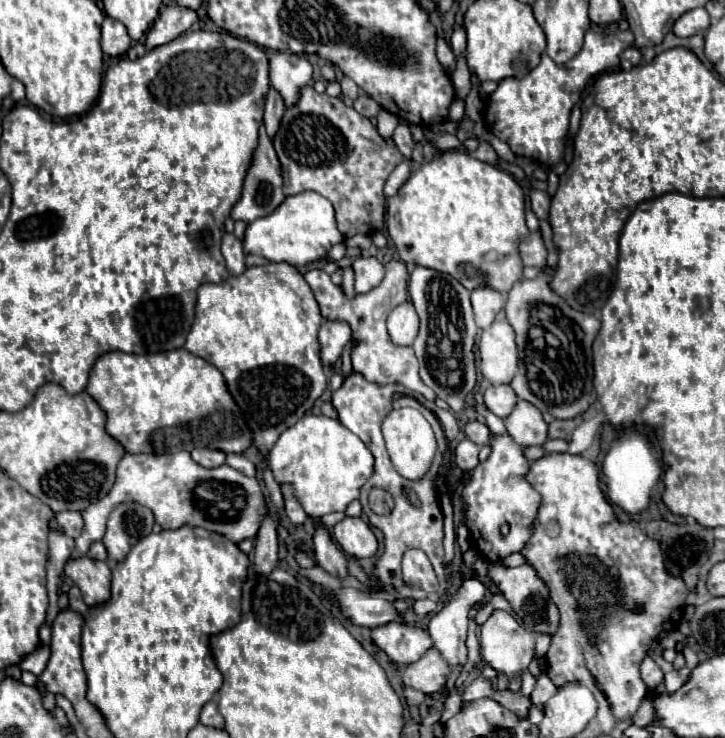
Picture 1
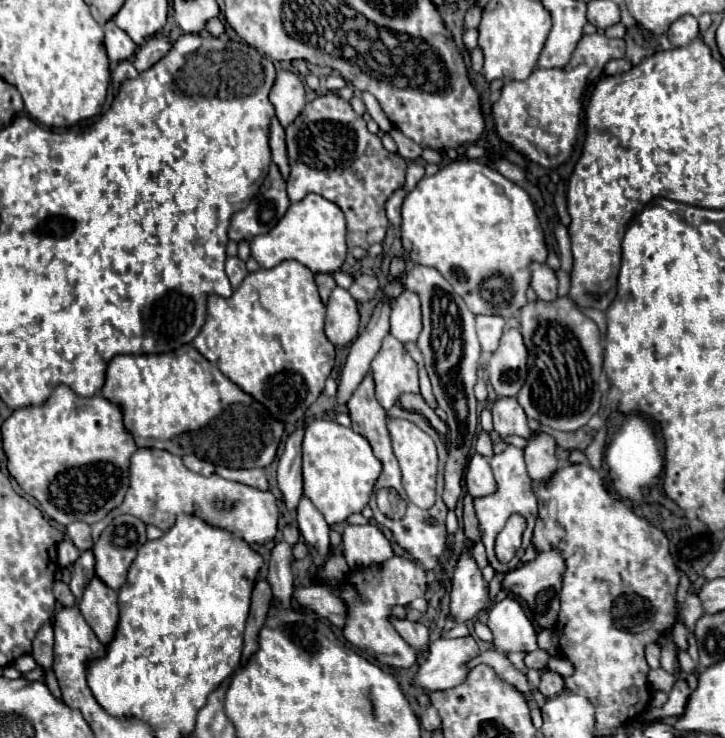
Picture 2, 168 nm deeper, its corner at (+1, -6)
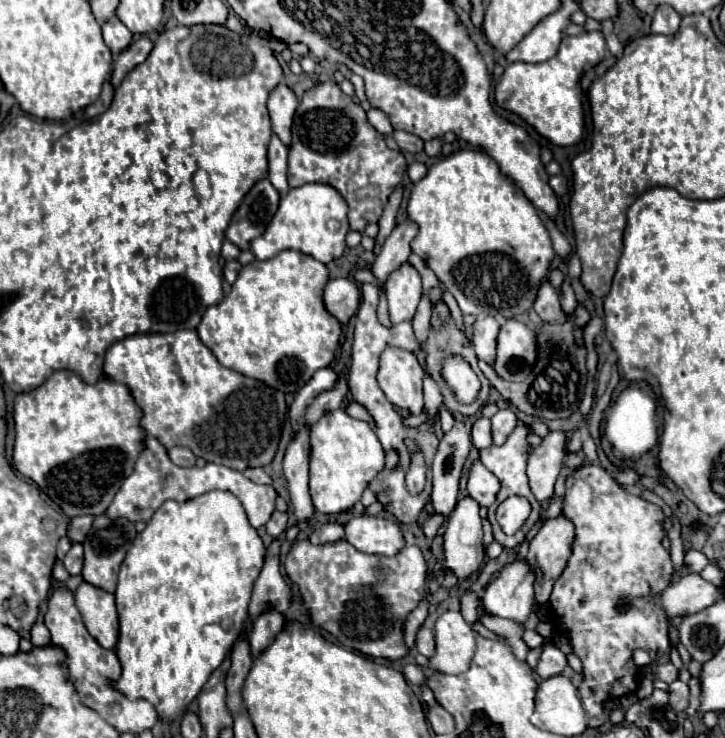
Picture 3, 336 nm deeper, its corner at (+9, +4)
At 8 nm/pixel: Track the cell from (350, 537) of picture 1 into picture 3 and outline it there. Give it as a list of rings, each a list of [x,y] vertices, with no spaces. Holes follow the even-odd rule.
[[[372,515],[352,517],[346,523],[346,539],[362,553],[394,557],[404,547],[404,535],[396,521]]]

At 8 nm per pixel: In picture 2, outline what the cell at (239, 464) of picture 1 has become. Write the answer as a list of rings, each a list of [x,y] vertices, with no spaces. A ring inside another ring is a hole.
[[[218,467],[216,473],[222,475],[224,479],[232,479],[232,481],[238,481],[238,483],[262,489],[262,491],[268,489],[268,481],[266,481],[262,469],[228,469],[228,467]]]

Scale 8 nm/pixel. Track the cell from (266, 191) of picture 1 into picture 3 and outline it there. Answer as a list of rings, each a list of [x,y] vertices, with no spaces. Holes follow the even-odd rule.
[[[268,179],[258,181],[234,213],[234,223],[230,223],[226,231],[228,241],[232,241],[242,251],[250,249],[250,241],[260,237],[274,217],[278,201],[280,193],[272,187],[272,183]]]

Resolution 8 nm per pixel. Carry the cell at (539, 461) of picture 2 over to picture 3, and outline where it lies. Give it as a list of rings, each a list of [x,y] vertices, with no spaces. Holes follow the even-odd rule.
[[[550,431],[542,445],[536,447],[528,459],[528,479],[534,497],[544,503],[554,495],[554,483],[562,469],[562,459],[566,455],[566,433]]]

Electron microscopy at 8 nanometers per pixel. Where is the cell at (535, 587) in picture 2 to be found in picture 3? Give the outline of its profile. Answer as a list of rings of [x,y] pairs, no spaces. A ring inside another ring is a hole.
[[[558,515],[556,519],[548,519],[538,535],[530,541],[526,561],[538,573],[536,603],[542,605],[550,599],[552,587],[572,555],[574,535],[572,521],[568,521],[564,515]]]

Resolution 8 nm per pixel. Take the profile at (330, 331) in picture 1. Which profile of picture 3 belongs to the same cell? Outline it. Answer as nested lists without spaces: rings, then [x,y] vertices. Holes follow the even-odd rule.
[[[330,279],[324,289],[326,309],[340,321],[348,323],[348,319],[358,311],[360,305],[360,289],[354,279]]]

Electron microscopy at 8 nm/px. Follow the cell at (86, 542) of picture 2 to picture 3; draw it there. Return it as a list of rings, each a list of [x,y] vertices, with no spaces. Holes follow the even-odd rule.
[[[92,515],[74,517],[74,519],[70,521],[70,525],[68,525],[68,537],[70,537],[70,541],[74,541],[74,543],[82,543],[82,541],[86,539],[90,527],[92,527],[92,521],[94,521]]]

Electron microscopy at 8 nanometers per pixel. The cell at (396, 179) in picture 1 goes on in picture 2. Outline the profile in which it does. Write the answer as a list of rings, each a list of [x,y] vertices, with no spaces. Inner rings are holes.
[[[400,187],[400,189],[386,201],[386,215],[388,215],[390,223],[392,223],[396,229],[400,227],[400,205],[402,205],[404,197],[406,197],[406,191],[404,191],[404,187]]]

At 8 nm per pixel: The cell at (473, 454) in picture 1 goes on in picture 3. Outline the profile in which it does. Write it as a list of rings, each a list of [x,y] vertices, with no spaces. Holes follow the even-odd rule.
[[[476,461],[468,477],[468,495],[474,497],[482,507],[490,507],[496,501],[498,491],[500,491],[498,477],[490,473],[480,461]]]

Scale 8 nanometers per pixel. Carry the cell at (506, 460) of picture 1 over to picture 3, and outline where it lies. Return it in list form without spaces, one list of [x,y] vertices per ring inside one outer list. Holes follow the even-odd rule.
[[[518,425],[514,431],[512,431],[512,435],[508,437],[508,441],[504,443],[504,445],[500,445],[500,447],[496,447],[496,445],[492,445],[492,447],[488,447],[488,449],[482,449],[480,451],[480,461],[484,463],[484,467],[486,469],[490,469],[498,479],[500,479],[500,483],[502,483],[502,489],[500,489],[500,493],[498,493],[498,499],[496,499],[496,503],[488,509],[488,517],[490,517],[490,523],[492,523],[492,529],[494,529],[494,539],[500,543],[500,545],[504,545],[504,547],[518,547],[524,539],[526,539],[526,533],[534,527],[534,523],[538,521],[538,517],[540,517],[540,503],[536,501],[536,497],[532,495],[532,491],[530,491],[530,487],[528,487],[528,477],[526,477],[526,461],[528,461],[528,455],[532,453],[532,447],[528,445],[528,435],[532,433],[532,429],[530,429],[530,425]],[[510,495],[524,495],[528,501],[530,501],[530,505],[532,505],[532,513],[530,513],[530,517],[528,517],[528,521],[524,523],[524,527],[516,533],[516,535],[512,535],[512,537],[508,537],[508,535],[504,535],[502,533],[502,529],[498,527],[498,523],[496,523],[496,517],[494,517],[494,513],[496,513],[496,507],[506,499],[506,497],[510,497]]]

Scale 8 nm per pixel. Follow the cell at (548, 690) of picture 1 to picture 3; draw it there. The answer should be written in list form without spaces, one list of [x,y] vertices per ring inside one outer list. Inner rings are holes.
[[[548,643],[548,645],[544,647],[544,653],[542,653],[540,661],[538,661],[536,671],[538,671],[538,675],[540,675],[542,679],[548,679],[548,677],[560,675],[566,665],[568,665],[566,653],[562,653],[554,643]]]

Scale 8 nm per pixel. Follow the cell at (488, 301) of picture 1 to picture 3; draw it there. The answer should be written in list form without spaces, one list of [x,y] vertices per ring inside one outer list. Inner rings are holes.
[[[484,317],[484,319],[478,319],[474,323],[472,343],[474,343],[476,355],[482,361],[486,361],[490,367],[496,361],[496,337],[498,337],[498,331],[500,331],[500,325],[496,323],[494,317]]]

